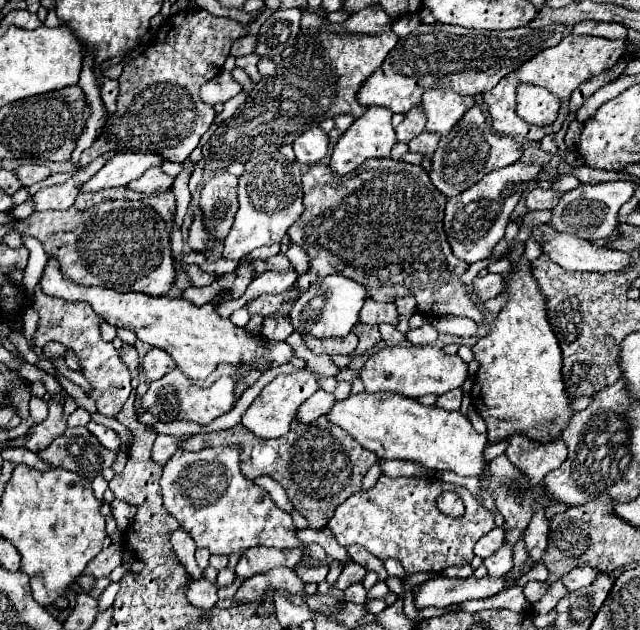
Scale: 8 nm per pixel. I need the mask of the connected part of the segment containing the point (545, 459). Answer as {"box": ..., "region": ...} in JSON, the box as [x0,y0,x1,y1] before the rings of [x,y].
{"box":[505,433,567,485],"region":[[[517,433],[511,437],[505,455],[515,467],[525,471],[525,475],[529,477],[533,485],[537,485],[549,471],[561,467],[567,455],[567,445],[563,439],[555,439],[549,443],[537,443]]]}

